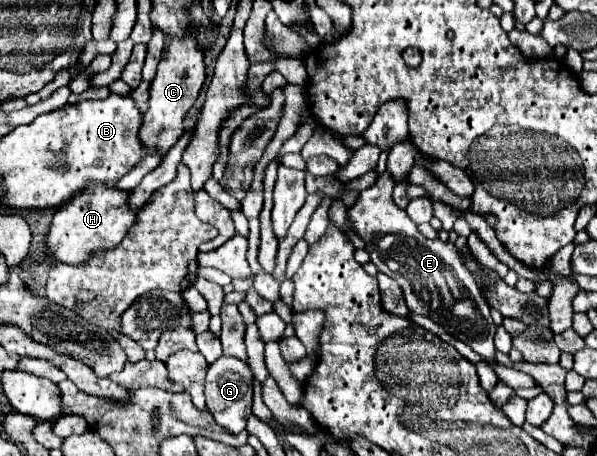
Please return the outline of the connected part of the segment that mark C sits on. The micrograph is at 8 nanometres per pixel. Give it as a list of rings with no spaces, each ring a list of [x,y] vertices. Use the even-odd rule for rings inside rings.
[[[166,37],[164,57],[158,65],[156,79],[150,83],[150,101],[148,101],[150,107],[144,113],[144,121],[138,133],[146,151],[164,157],[168,149],[178,143],[178,139],[184,135],[184,115],[196,103],[204,79],[206,79],[204,55],[196,49],[196,41]]]

